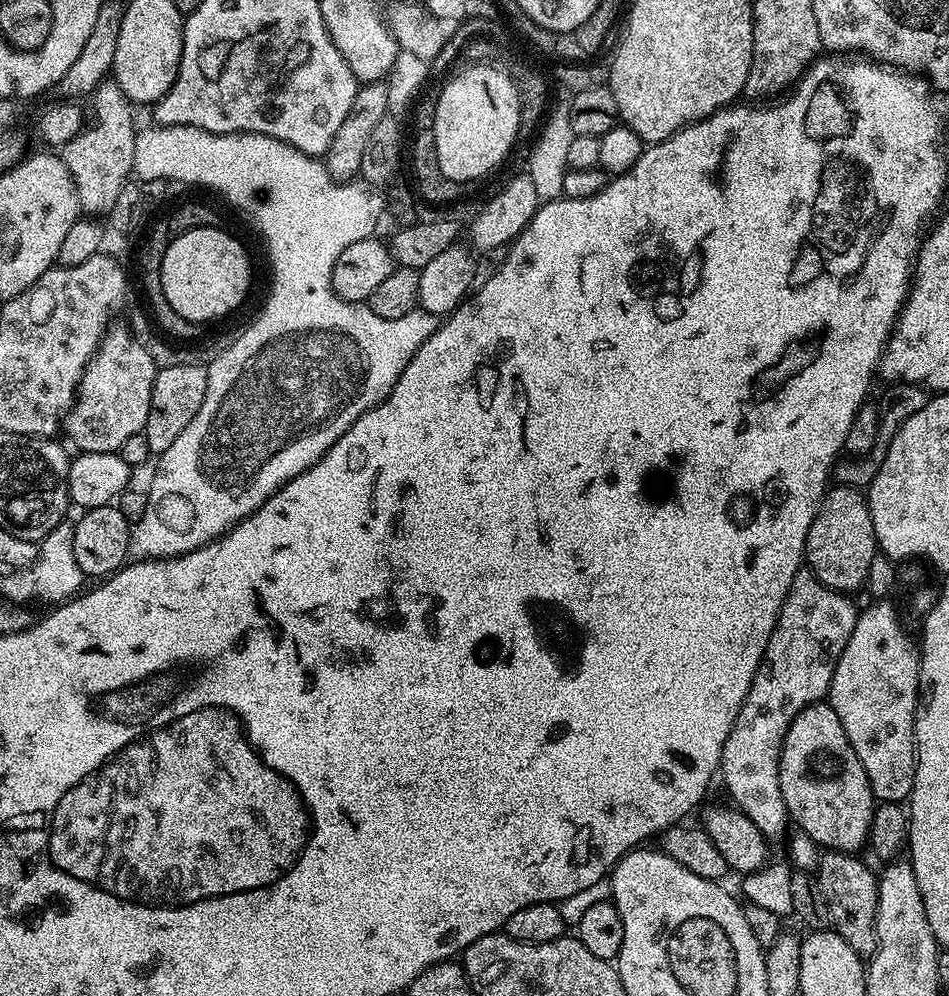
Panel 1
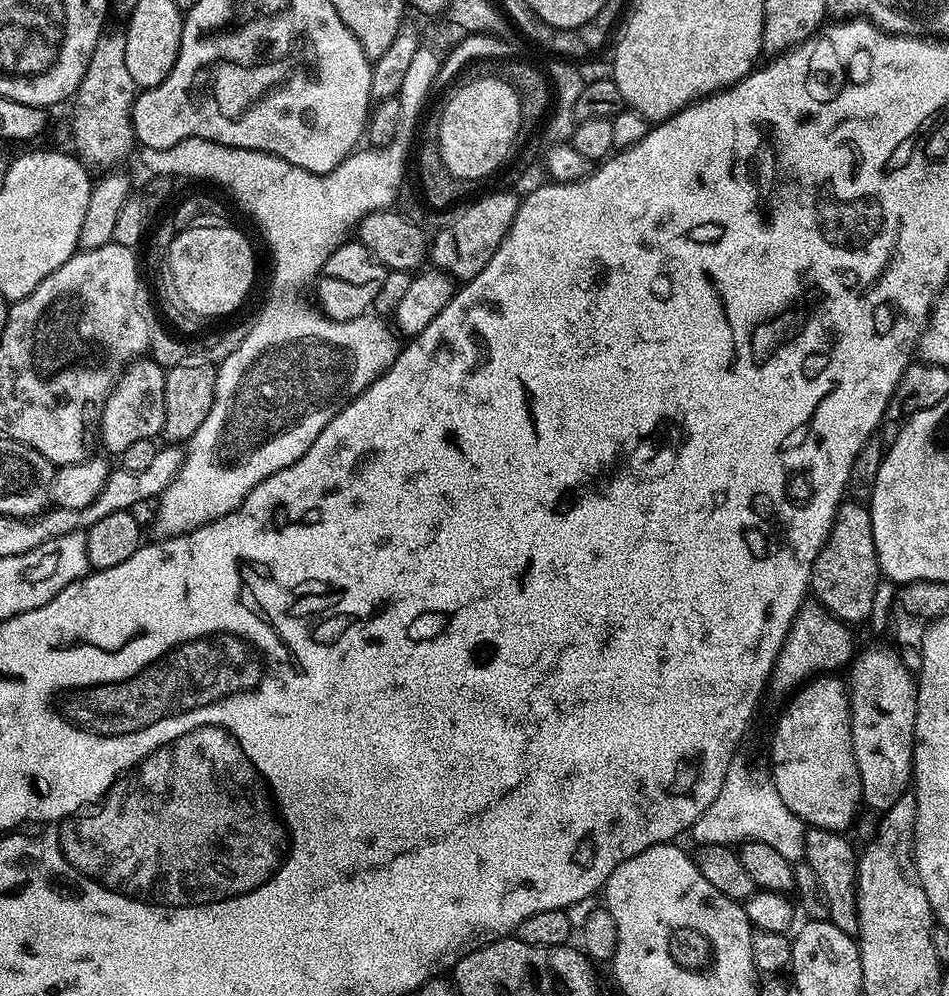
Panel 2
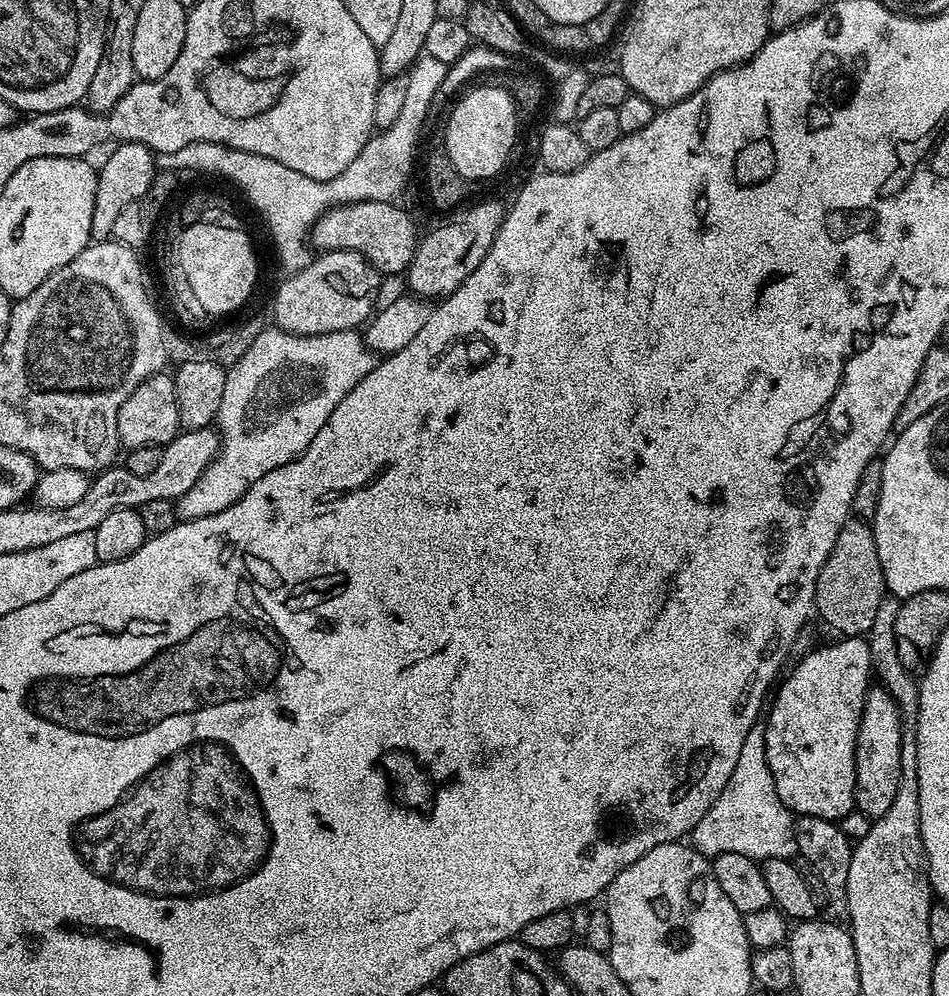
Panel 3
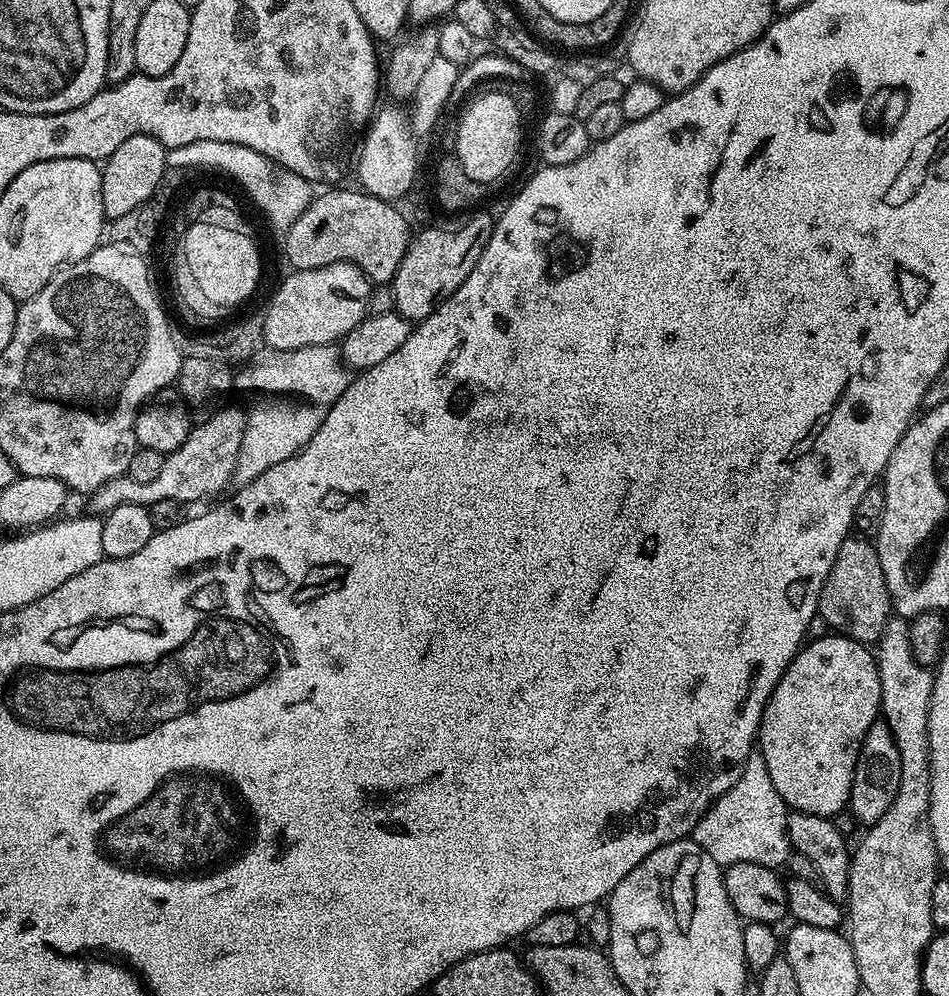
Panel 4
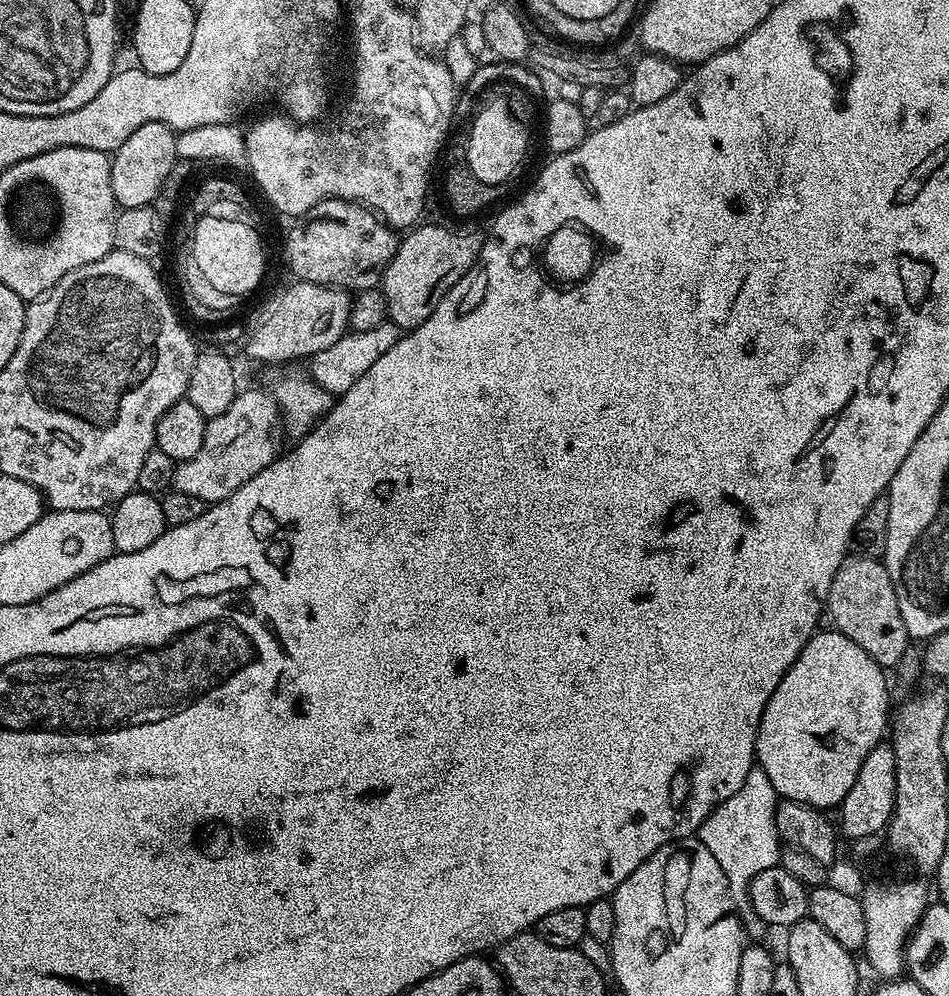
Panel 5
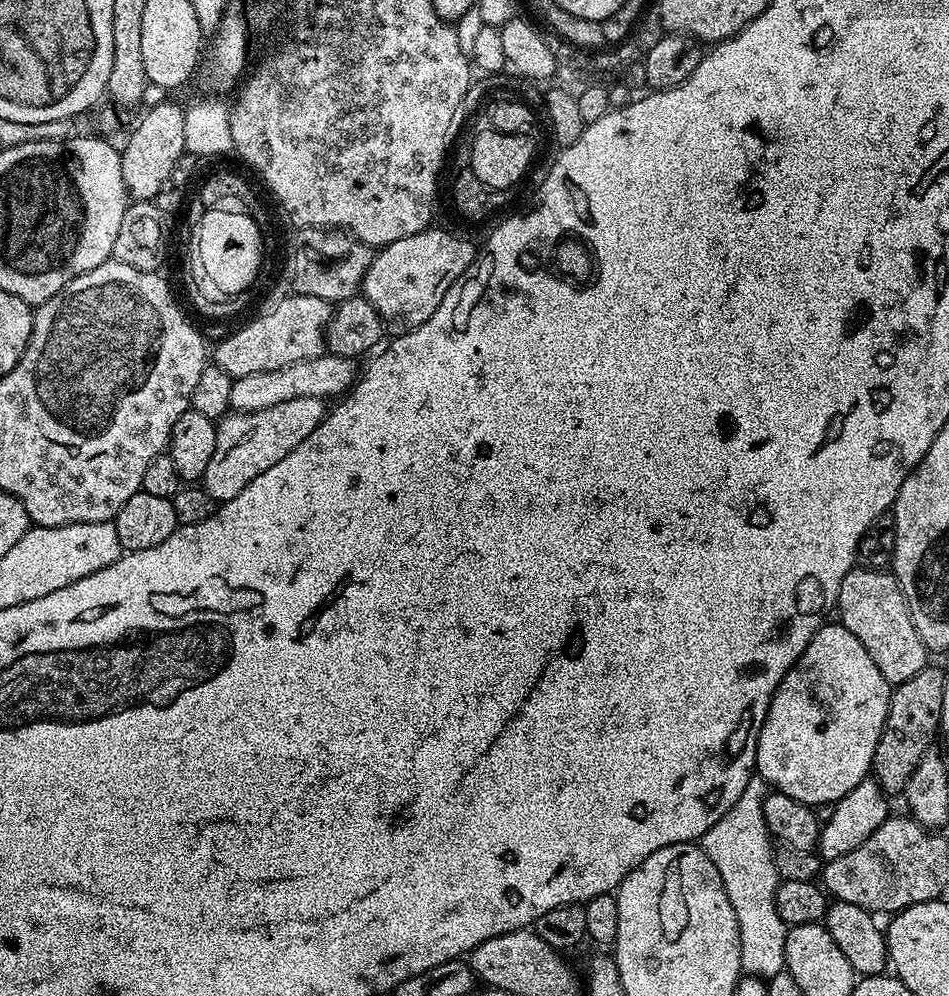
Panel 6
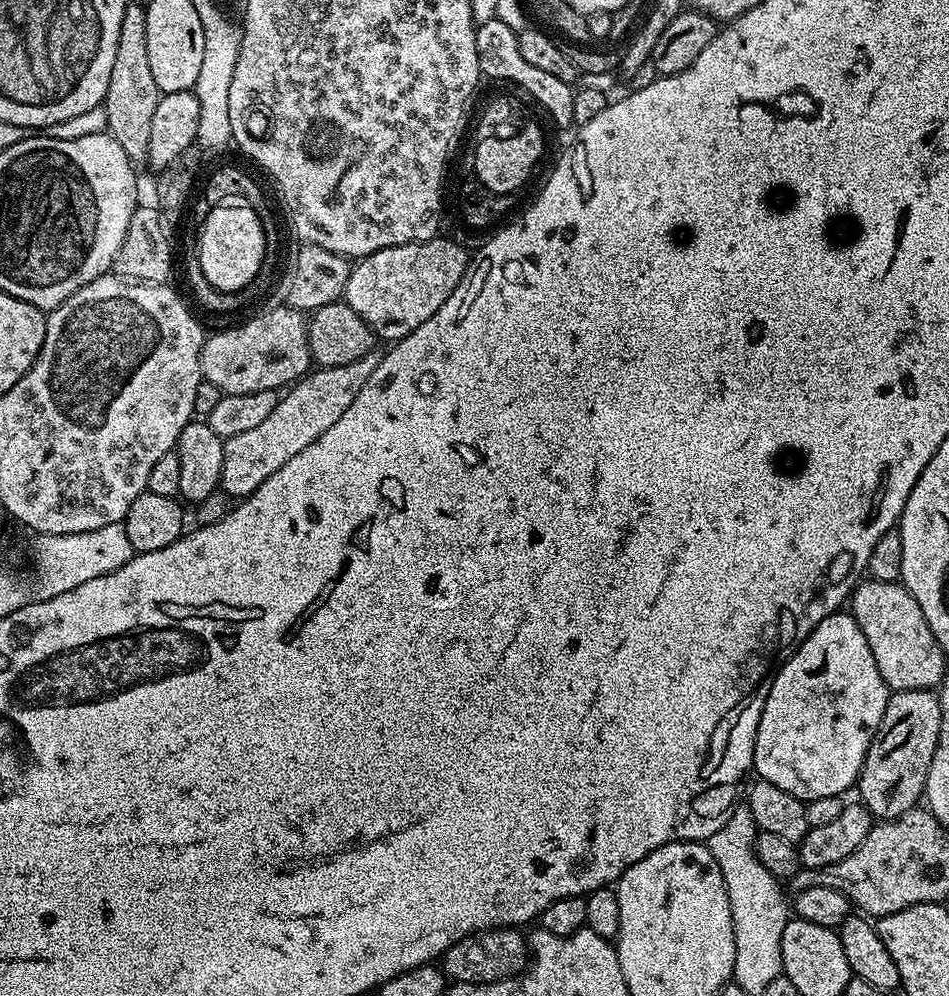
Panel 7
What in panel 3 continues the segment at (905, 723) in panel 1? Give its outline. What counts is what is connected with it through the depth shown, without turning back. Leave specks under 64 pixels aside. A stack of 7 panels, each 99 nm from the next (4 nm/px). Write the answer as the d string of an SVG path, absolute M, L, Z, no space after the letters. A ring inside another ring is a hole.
M883 686L869 687L856 739L856 808L862 814L875 818L886 814L893 804L902 770L904 730L900 708L892 695Z

